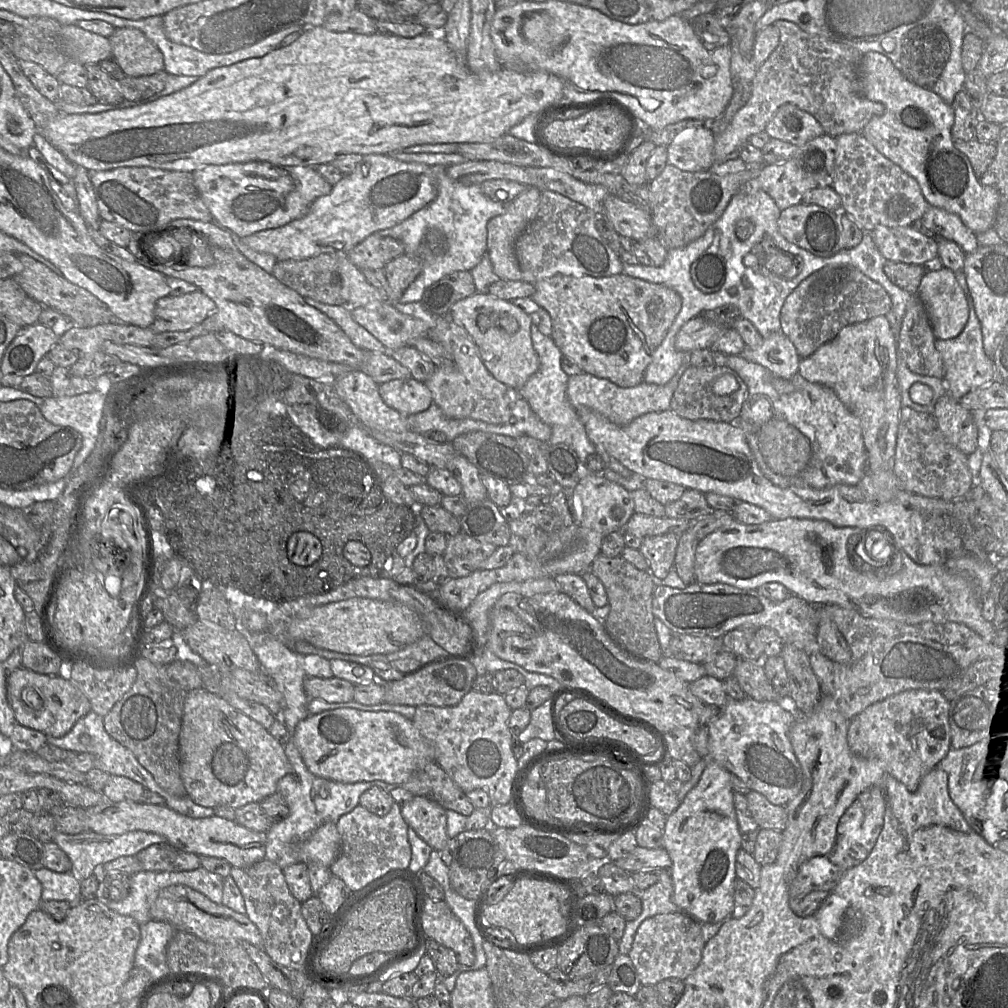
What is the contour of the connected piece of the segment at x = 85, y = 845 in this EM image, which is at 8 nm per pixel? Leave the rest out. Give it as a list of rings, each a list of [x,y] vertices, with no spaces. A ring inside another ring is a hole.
[[[92,831],[79,834],[57,833],[53,839],[72,862],[72,871],[79,880],[95,874],[95,868],[122,856],[135,856],[150,845],[166,842],[165,837],[146,831],[131,831],[121,835],[102,835]]]

